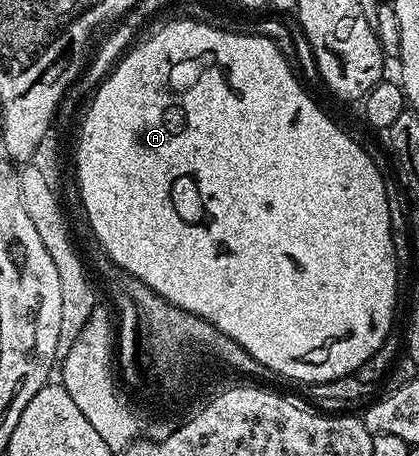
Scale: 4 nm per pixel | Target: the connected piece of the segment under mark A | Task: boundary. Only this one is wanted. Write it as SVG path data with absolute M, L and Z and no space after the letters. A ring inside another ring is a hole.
M177 19L174 23L165 23L150 39L142 38L136 45L125 52L118 60L116 67L93 91L88 100L89 108L85 111L85 120L81 123L81 136L77 139L77 183L81 186L81 203L85 206L85 215L89 218L89 227L97 238L96 246L108 255L115 266L131 274L143 282L144 285L157 290L164 290L177 303L186 303L192 311L211 313L218 329L227 336L234 338L239 345L263 365L270 367L277 377L286 375L289 379L298 379L301 383L320 385L323 381L335 381L339 377L351 374L367 357L376 353L383 345L385 338L394 330L393 310L397 307L397 272L399 266L396 261L395 246L392 244L391 217L388 213L387 179L381 176L377 163L321 108L322 104L305 92L303 85L291 73L291 65L279 53L275 41L258 35L247 35L244 31L231 31L220 25L212 27L209 23L200 23L197 19Z

